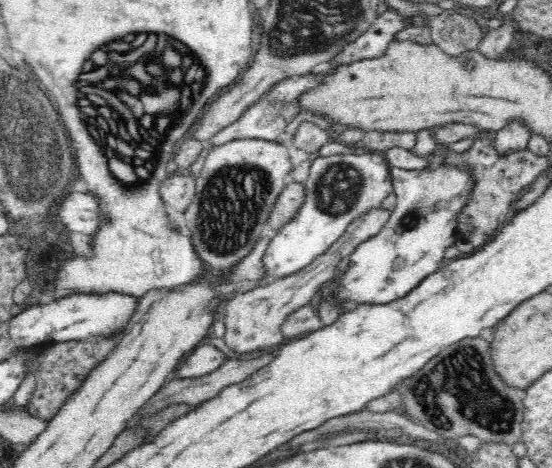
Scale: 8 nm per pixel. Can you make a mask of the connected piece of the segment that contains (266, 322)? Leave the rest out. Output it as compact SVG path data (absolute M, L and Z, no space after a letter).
M381 206L368 208L367 212L350 220L346 231L338 241L328 247L328 251L314 259L301 270L290 275L272 279L267 286L260 286L248 293L239 293L232 297L224 306L224 343L236 353L252 353L258 350L274 350L284 338L280 331L280 324L298 308L309 304L316 296L321 286L334 279L336 266L342 259L350 256L354 249L364 243L366 239L374 237L388 222L391 212Z

